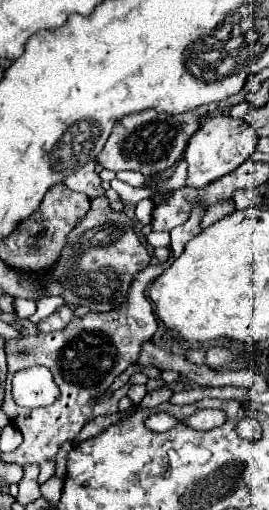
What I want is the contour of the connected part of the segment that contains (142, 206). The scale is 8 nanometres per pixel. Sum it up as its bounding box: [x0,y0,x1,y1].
[136,200,152,224]

